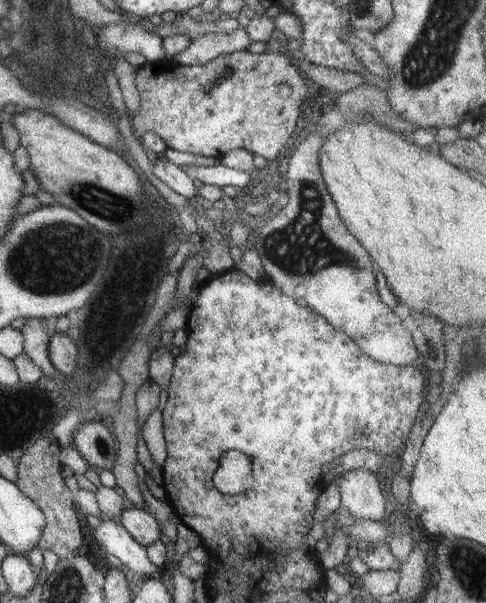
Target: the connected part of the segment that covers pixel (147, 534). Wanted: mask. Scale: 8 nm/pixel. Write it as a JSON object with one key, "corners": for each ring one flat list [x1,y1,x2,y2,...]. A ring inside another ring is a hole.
{"corners":[[139,508,123,510,118,523,139,545,146,546,159,539,161,531,153,516]]}

